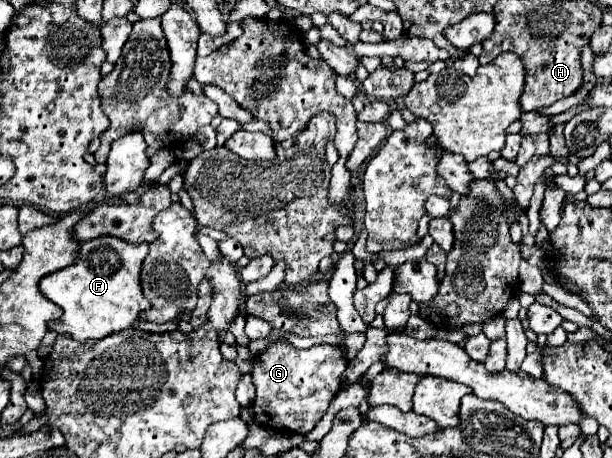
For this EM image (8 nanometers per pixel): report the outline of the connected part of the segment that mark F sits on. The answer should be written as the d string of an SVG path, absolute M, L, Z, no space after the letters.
M113 235L83 241L79 257L73 265L45 275L39 283L41 293L63 309L63 315L58 320L48 323L49 329L55 329L57 333L69 333L75 341L101 339L109 333L131 329L137 321L137 315L151 307L139 285L139 271L147 251L147 243L133 245Z

